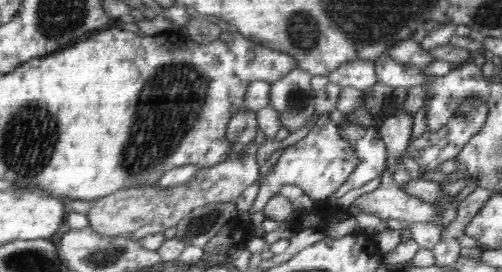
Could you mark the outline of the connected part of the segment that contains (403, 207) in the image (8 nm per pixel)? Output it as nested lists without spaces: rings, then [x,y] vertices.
[[[385,170],[382,174],[381,184],[378,188],[363,194],[353,206],[363,213],[375,215],[380,219],[395,219],[403,224],[433,223],[437,220],[437,208],[419,198],[410,196],[394,182],[394,176]]]

